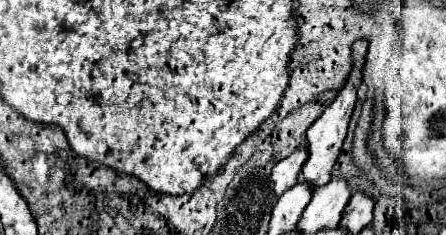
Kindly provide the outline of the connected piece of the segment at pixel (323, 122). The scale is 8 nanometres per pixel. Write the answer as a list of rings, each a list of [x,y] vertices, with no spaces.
[[[358,39],[352,43],[352,71],[344,83],[344,87],[338,91],[336,99],[324,109],[324,113],[314,121],[314,125],[308,129],[308,161],[302,167],[302,175],[308,183],[312,183],[312,187],[322,187],[326,185],[326,181],[330,181],[330,171],[336,163],[336,157],[340,153],[340,147],[344,143],[346,137],[346,129],[348,129],[348,121],[356,103],[356,91],[362,83],[362,67],[364,67],[364,59],[366,59],[366,51],[368,51],[368,39]]]

